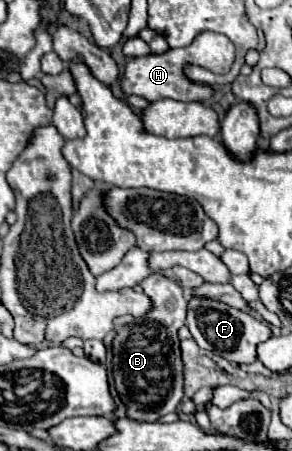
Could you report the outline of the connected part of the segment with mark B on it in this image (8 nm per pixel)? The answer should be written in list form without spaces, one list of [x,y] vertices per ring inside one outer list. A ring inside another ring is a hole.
[[[153,273],[147,277],[143,283],[143,293],[151,299],[153,307],[147,315],[135,319],[133,323],[123,325],[111,345],[113,351],[113,379],[115,379],[115,389],[127,407],[127,417],[133,421],[147,421],[155,423],[163,415],[171,413],[177,409],[177,405],[183,401],[183,361],[181,361],[181,347],[179,347],[179,329],[185,325],[185,315],[187,315],[187,301],[183,297],[183,289],[177,281],[165,277],[163,273]]]

